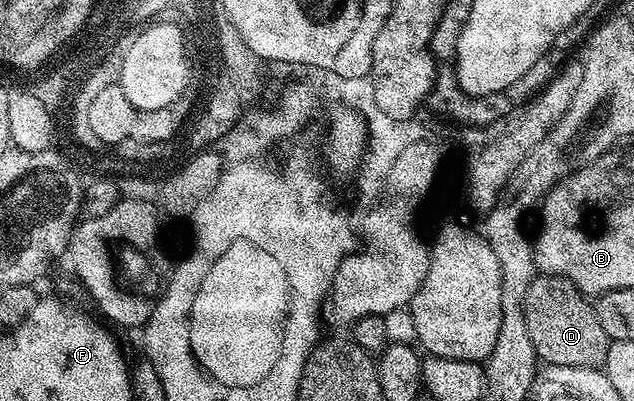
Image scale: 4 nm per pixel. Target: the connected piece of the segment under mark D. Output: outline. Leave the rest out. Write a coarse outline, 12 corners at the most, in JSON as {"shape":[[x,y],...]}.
{"shape":[[536,275],[525,322],[544,365],[599,368],[608,339],[564,276]]}

